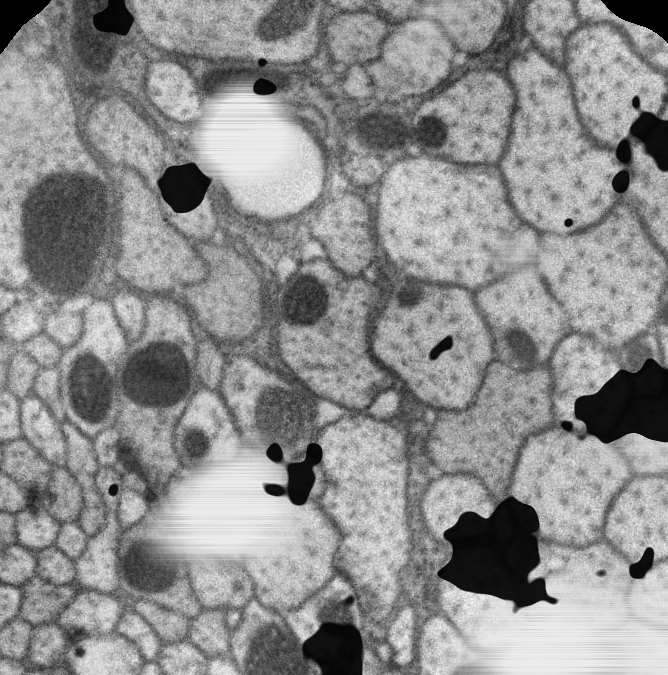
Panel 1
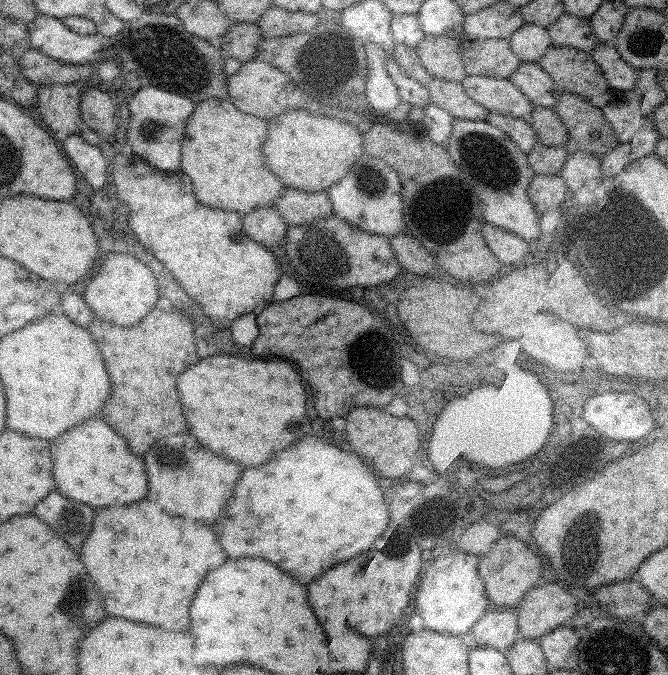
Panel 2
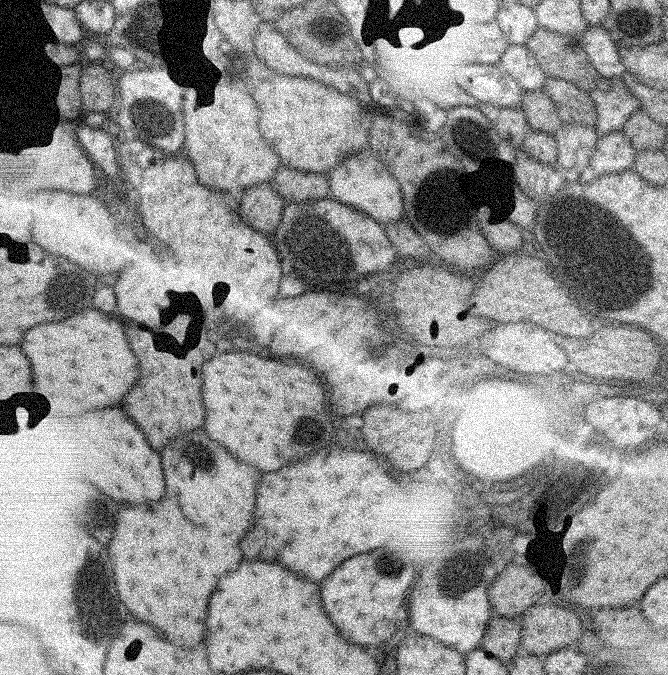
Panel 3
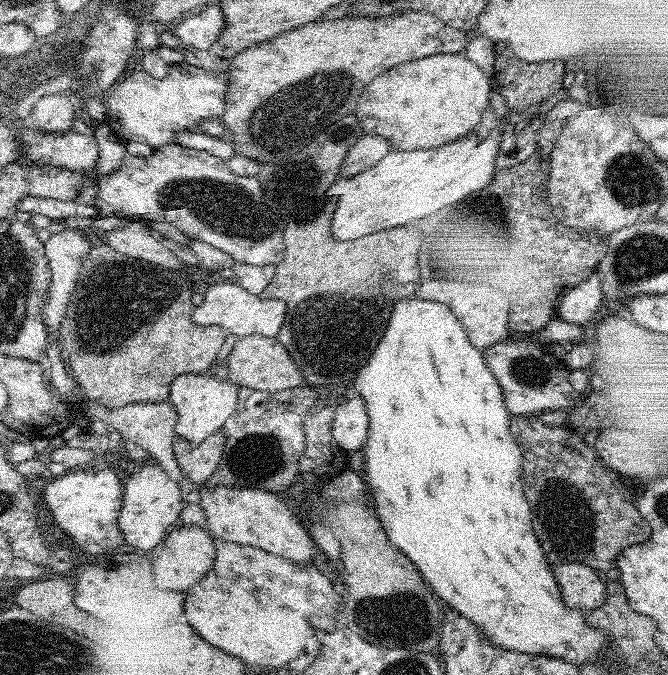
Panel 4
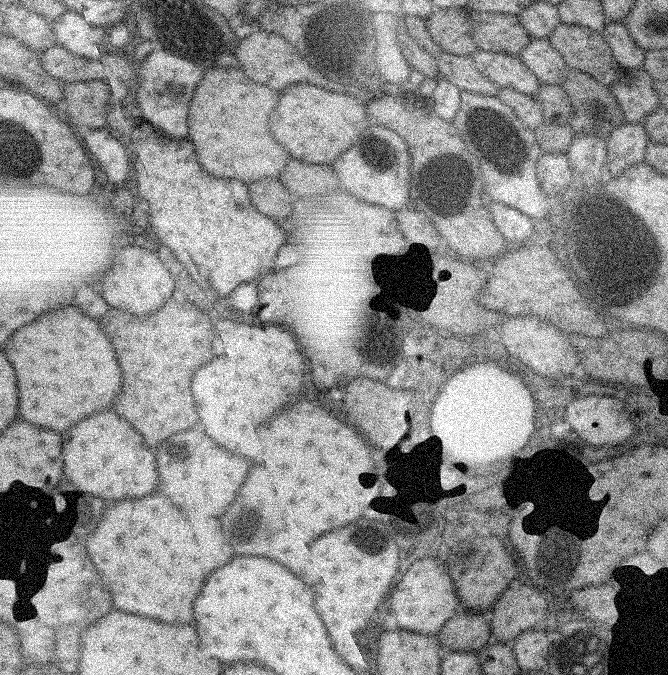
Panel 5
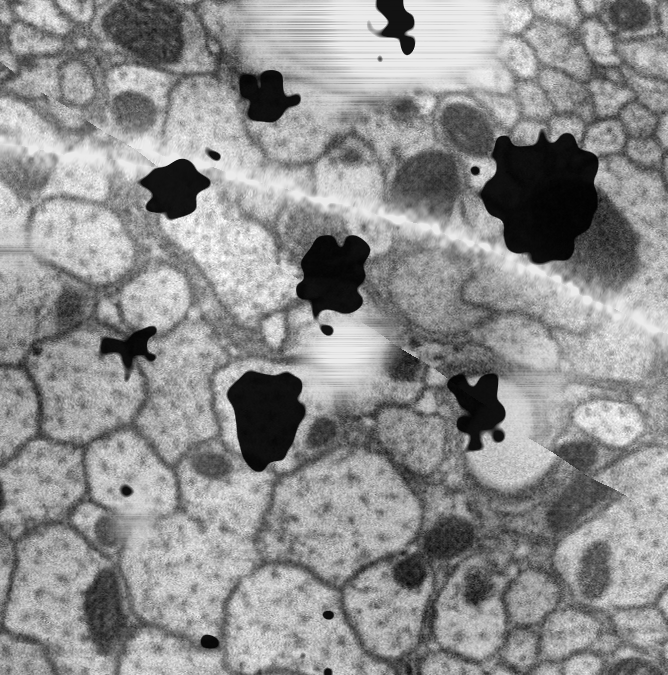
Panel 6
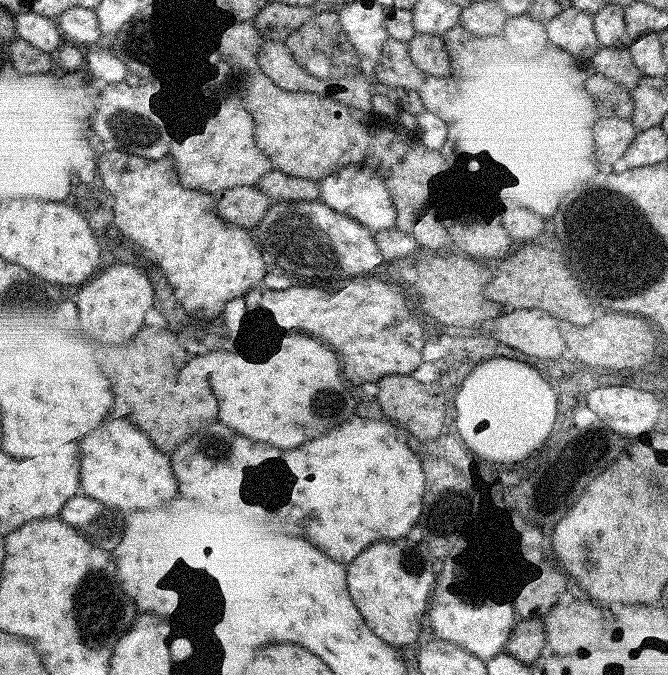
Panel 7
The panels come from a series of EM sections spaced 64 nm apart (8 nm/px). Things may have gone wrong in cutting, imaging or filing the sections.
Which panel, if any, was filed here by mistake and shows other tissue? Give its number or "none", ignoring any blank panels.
4

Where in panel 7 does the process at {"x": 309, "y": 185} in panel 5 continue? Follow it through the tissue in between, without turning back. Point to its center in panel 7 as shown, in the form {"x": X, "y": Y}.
{"x": 278, "y": 187}

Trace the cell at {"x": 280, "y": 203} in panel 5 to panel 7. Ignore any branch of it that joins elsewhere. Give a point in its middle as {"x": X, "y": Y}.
{"x": 245, "y": 206}

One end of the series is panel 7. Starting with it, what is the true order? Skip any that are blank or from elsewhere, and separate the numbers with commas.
7, 3, 6, 1, 2, 5

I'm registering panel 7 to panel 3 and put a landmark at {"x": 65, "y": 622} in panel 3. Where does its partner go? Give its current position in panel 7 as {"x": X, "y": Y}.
{"x": 63, "y": 628}

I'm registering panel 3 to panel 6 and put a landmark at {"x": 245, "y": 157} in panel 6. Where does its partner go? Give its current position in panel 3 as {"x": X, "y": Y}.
{"x": 263, "y": 162}

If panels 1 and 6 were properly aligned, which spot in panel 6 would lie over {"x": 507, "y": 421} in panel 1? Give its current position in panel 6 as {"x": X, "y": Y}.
{"x": 169, "y": 393}

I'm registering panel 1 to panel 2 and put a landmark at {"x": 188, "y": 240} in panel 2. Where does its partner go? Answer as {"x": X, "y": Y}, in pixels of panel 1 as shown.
{"x": 373, "y": 511}

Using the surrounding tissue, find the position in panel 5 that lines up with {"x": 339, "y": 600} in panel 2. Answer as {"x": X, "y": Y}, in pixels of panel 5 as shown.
{"x": 331, "y": 570}

